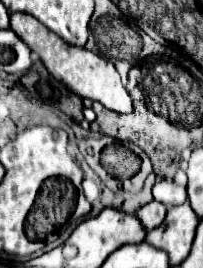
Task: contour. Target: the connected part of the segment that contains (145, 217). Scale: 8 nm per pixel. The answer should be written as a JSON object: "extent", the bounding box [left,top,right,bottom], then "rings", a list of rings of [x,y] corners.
{"extent":[136,202,166,232],"rings":[[[150,202],[146,206],[142,206],[138,212],[136,212],[136,218],[140,220],[140,224],[144,224],[144,230],[150,232],[152,228],[158,228],[158,224],[164,222],[164,216],[166,216],[166,210],[164,204],[160,202]]]}

